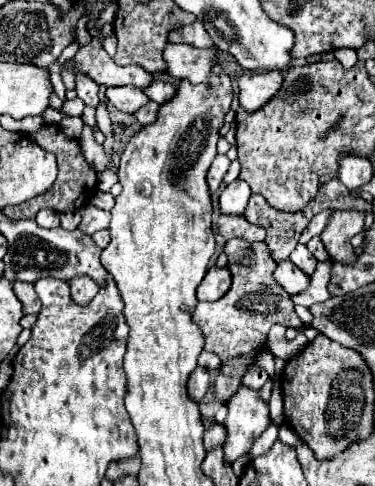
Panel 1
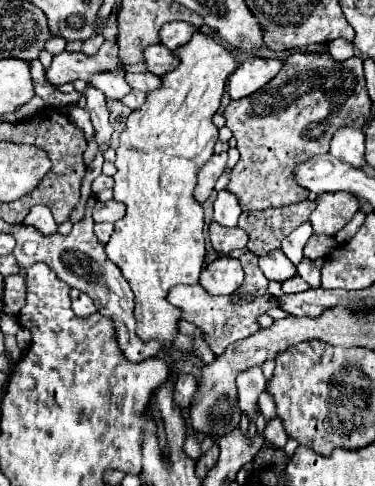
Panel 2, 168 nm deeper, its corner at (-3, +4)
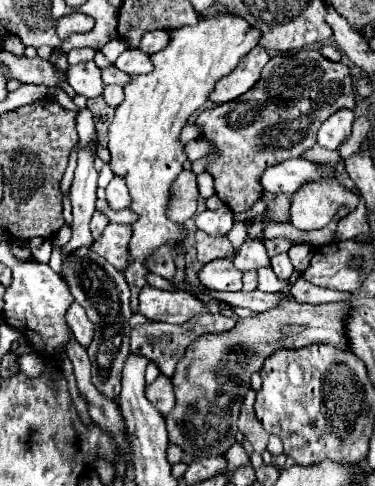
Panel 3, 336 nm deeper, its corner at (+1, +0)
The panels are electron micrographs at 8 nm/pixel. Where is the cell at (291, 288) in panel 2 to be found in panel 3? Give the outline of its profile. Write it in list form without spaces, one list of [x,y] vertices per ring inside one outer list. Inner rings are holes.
[[[260,268],[258,270],[258,290],[262,292],[278,292],[280,288],[284,288],[288,282],[282,282],[274,276],[272,268]]]

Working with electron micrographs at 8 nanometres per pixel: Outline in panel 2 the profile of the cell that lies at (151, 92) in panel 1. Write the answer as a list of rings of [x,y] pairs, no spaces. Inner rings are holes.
[[[128,72],[126,80],[128,80],[128,84],[132,84],[134,90],[142,90],[142,92],[152,92],[152,90],[160,88],[160,76],[150,74],[150,72],[146,72],[146,74],[130,74]]]

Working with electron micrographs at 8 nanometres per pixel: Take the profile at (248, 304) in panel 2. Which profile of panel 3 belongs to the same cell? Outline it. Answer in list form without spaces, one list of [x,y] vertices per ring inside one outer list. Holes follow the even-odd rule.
[[[144,286],[138,296],[138,312],[148,320],[160,320],[170,324],[182,324],[194,314],[206,312],[202,302],[188,292],[158,290]]]

